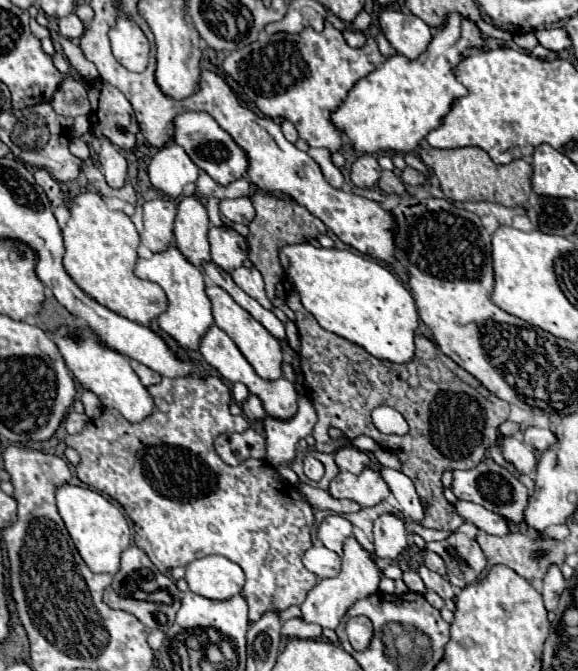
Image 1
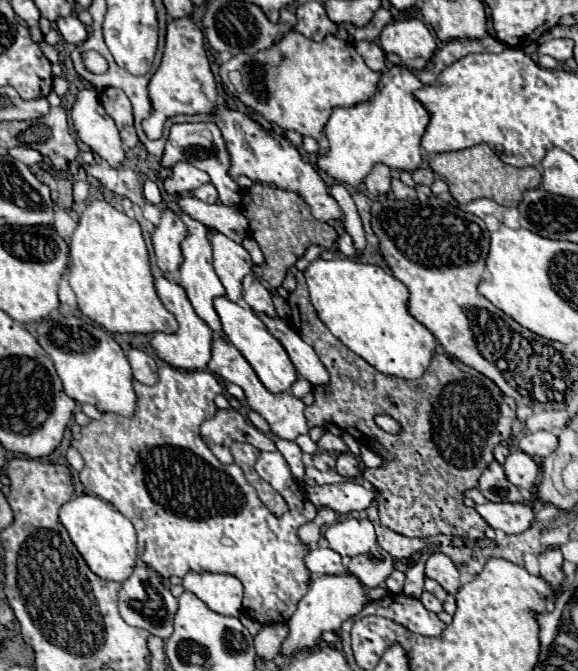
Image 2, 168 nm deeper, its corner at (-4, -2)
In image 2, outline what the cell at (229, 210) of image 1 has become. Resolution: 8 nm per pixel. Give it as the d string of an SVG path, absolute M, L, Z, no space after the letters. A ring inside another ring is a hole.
M178 196L178 206L192 220L198 220L206 228L214 228L224 236L242 242L248 232L248 220L240 214L238 208L230 208L224 204L202 204L202 200L194 196Z

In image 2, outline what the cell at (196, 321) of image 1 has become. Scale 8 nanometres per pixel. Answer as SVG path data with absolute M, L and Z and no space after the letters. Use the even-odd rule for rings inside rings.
M156 278L156 292L164 304L164 308L174 314L174 318L178 322L178 330L176 330L176 334L170 334L170 336L166 336L162 332L154 334L150 338L152 348L156 350L160 360L170 364L172 368L206 370L206 364L210 360L210 350L212 350L210 328L206 328L206 324L202 324L202 320L198 320L198 316L194 316L194 308L190 308L190 302L186 300L186 292L182 292L182 288L178 284L172 284L168 278Z

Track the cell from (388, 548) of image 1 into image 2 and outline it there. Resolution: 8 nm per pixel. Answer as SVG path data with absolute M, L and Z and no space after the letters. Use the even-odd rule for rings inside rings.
M358 556L358 558L350 560L346 570L348 570L348 574L356 576L364 588L376 588L380 582L384 582L390 576L390 572L394 568L392 568L392 560L388 556L386 556L386 560L382 560L382 564L374 564L374 560L368 560L368 556Z

